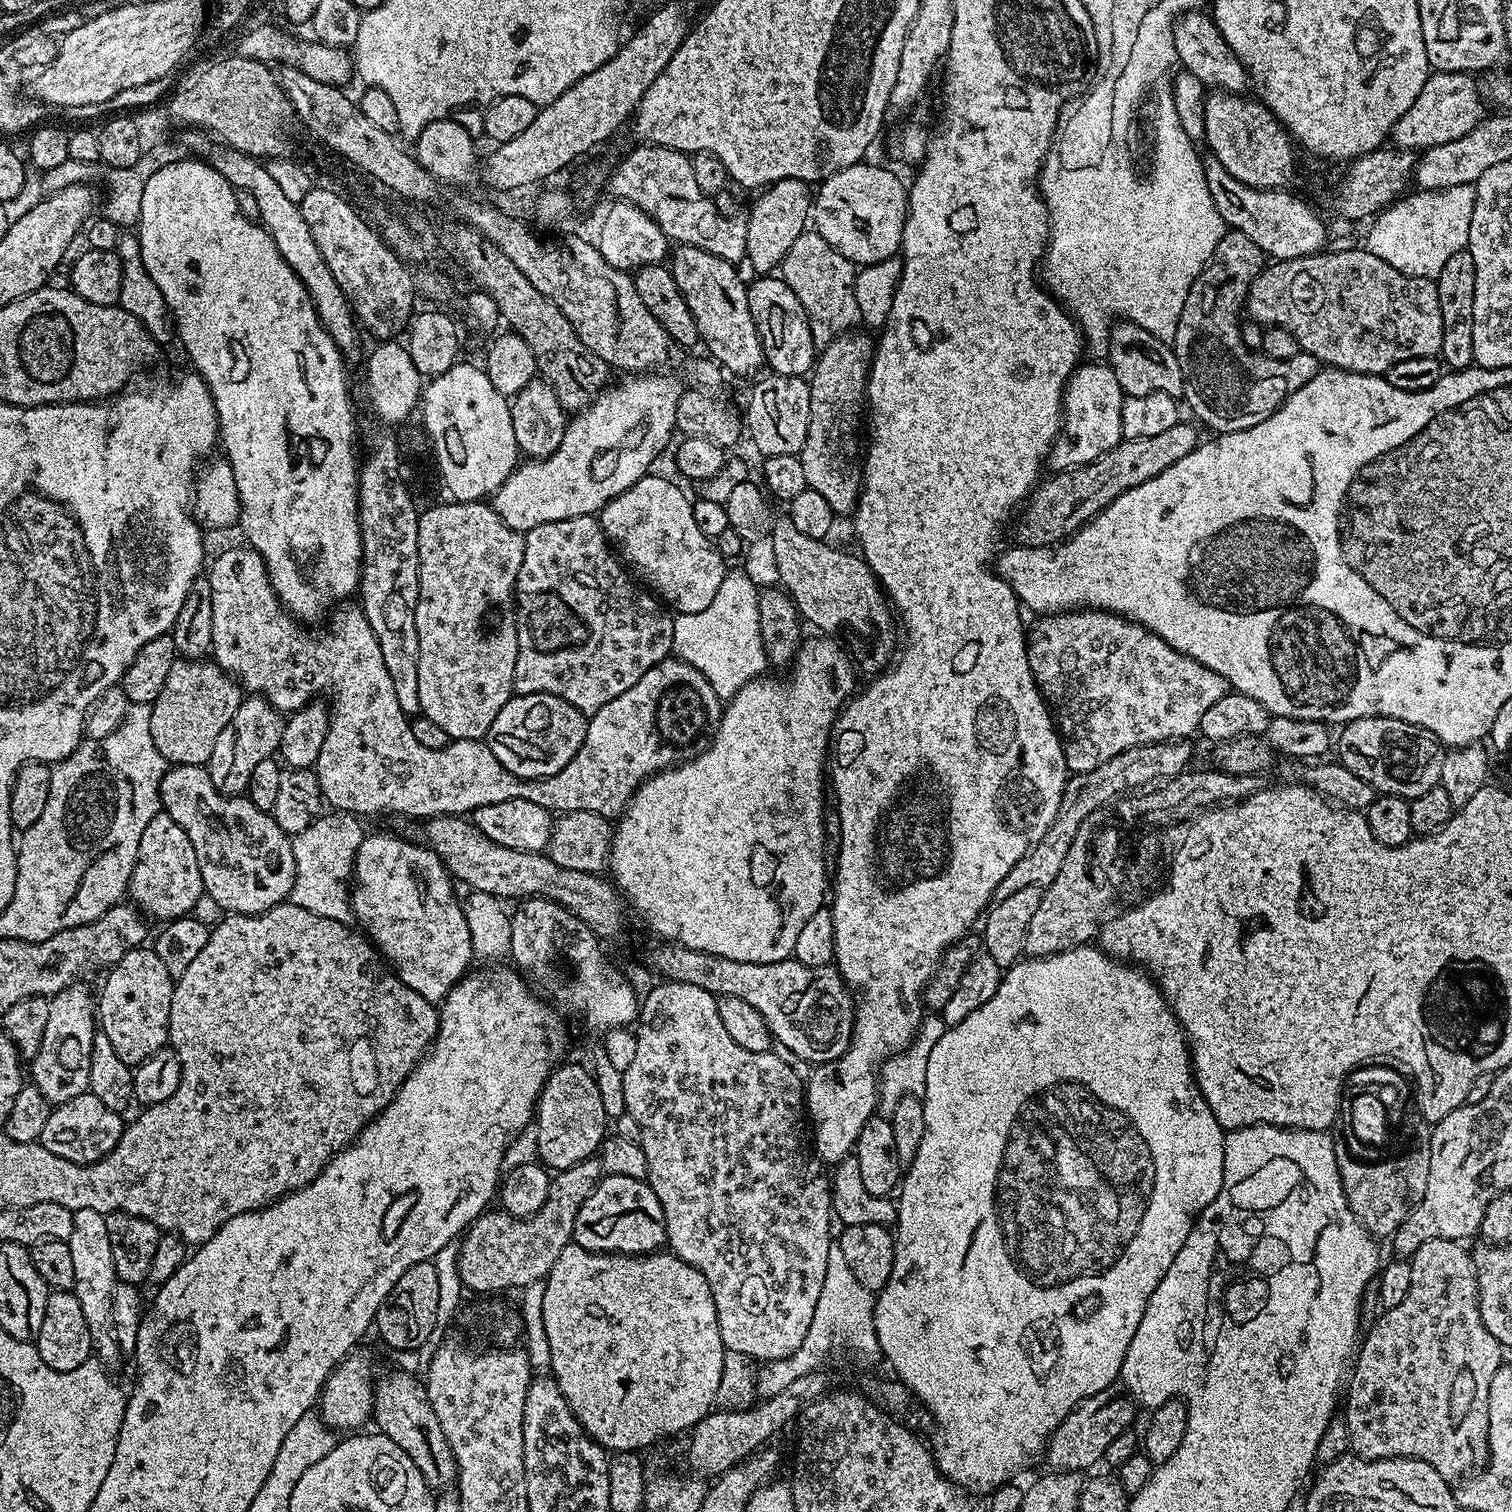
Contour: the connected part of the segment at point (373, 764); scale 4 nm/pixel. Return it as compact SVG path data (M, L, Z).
M243 546L244 548L228 548L216 561L212 564L212 573L210 579L212 581L212 601L214 602L214 638L212 639L212 652L215 659L249 693L259 694L267 697L269 703L280 710L281 713L291 714L299 711L305 704L315 701L320 696L319 692L324 692L329 688L330 691L336 692L336 708L331 713L331 726L329 728L328 738L325 740L321 753L314 765L314 770L320 780L513 780L514 775L510 770L504 768L504 763L492 753L491 747L487 743L480 740L452 740L451 743L442 749L431 749L430 746L424 746L422 742L415 737L413 725L410 723L409 717L404 715L402 706L398 706L398 690L394 678L390 676L390 670L386 668L386 658L382 654L382 646L378 642L378 638L374 634L374 630L363 607L352 605L352 602L344 602L339 605L331 613L330 619L327 621L328 629L325 632L307 632L307 627L301 626L289 613L281 603L275 589L272 588L272 577L268 572L268 565L265 564L263 557L251 546Z

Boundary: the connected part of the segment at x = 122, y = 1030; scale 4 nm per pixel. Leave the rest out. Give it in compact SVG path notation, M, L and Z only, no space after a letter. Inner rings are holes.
M141 946L139 948L134 948L130 950L124 957L121 958L116 964L111 965L108 977L104 980L104 993L98 996L98 1020L102 1025L102 1030L107 1033L110 1038L110 1042L114 1044L114 1050L116 1051L117 1057L121 1061L124 1060L129 1066L135 1066L140 1063L142 1060L148 1060L155 1054L155 1052L159 1052L161 1048L165 1047L169 1043L168 1038L168 1023L170 1022L170 1016L172 1014L172 990L174 987L174 977L171 972L169 972L166 965L160 955L155 950L155 947L152 946Z

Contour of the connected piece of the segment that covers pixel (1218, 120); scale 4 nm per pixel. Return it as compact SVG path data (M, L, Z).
M1223 90L1211 91L1205 97L1205 145L1209 145L1213 156L1222 162L1234 178L1245 182L1251 188L1272 188L1272 156L1274 156L1274 123L1279 121L1265 105L1256 98L1246 100L1241 93Z

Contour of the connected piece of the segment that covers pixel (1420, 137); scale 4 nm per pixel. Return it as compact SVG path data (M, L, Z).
M1433 71L1424 84L1422 94L1414 98L1410 110L1398 118L1392 128L1391 143L1397 148L1423 150L1433 148L1462 134L1470 134L1486 118L1484 100L1480 97L1480 88L1476 85L1477 77L1470 72Z

